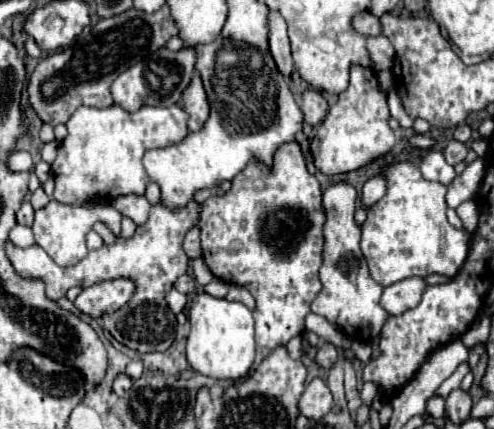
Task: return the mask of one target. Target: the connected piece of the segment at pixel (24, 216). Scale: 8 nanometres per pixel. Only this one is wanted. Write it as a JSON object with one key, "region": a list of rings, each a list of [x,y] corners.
{"region":[[[24,201],[20,211],[16,213],[16,221],[18,221],[18,225],[28,225],[30,227],[32,219],[34,219],[34,209],[32,209],[32,205],[28,201]]]}

